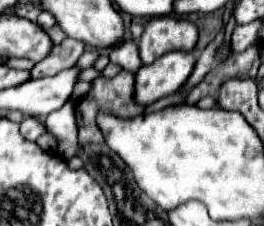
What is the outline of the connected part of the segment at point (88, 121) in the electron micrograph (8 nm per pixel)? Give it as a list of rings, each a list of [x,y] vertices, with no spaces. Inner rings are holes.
[[[122,70],[118,72],[114,78],[96,78],[92,80],[90,84],[90,90],[76,102],[76,124],[78,124],[78,144],[84,146],[84,144],[104,144],[104,134],[102,130],[98,130],[98,124],[96,124],[96,118],[100,112],[104,114],[112,114],[116,118],[122,118],[122,120],[132,120],[136,116],[142,114],[144,106],[138,106],[134,104],[132,100],[132,88],[134,88],[134,74]]]

